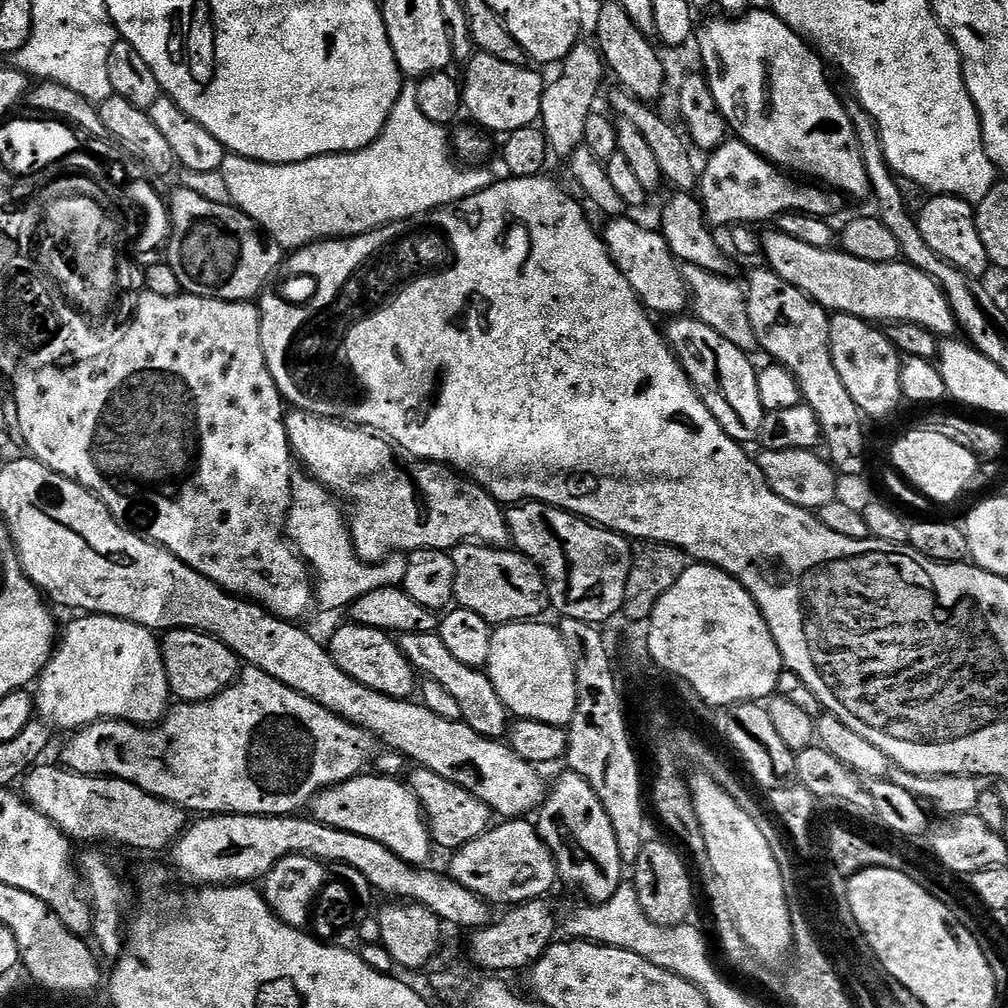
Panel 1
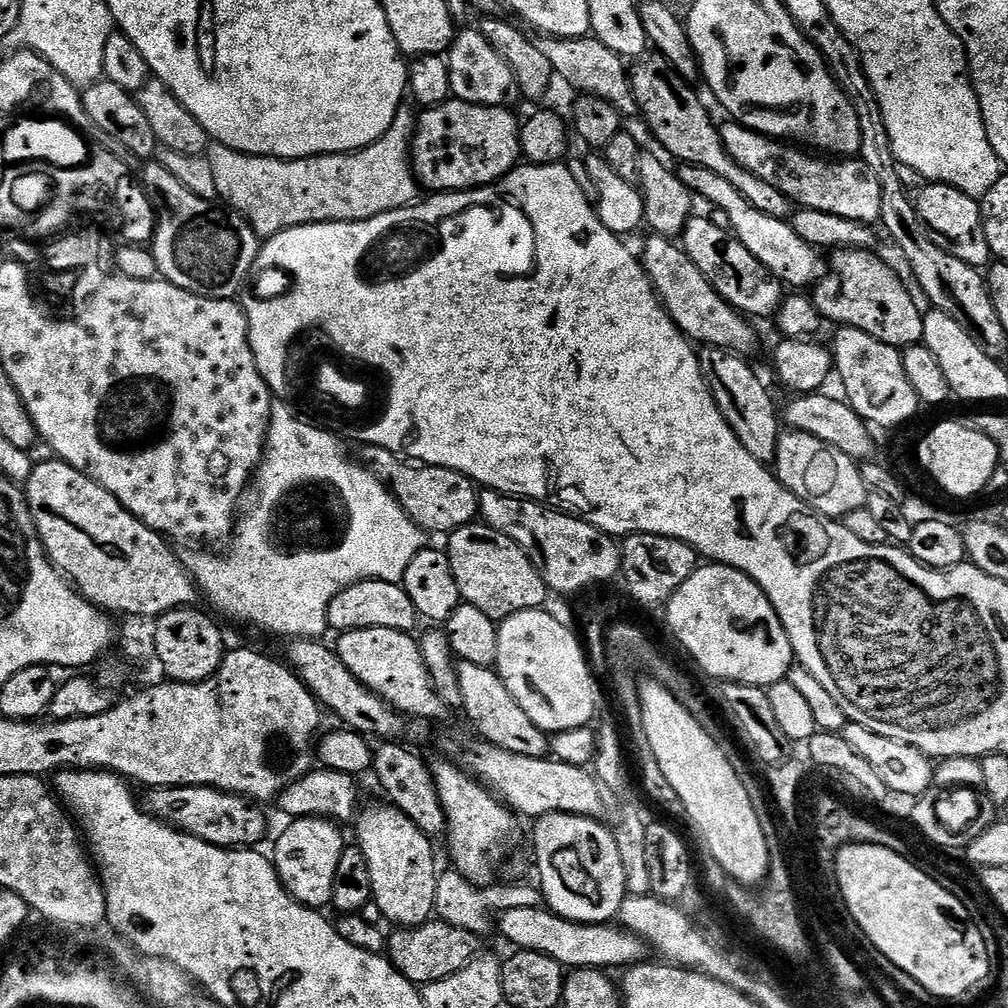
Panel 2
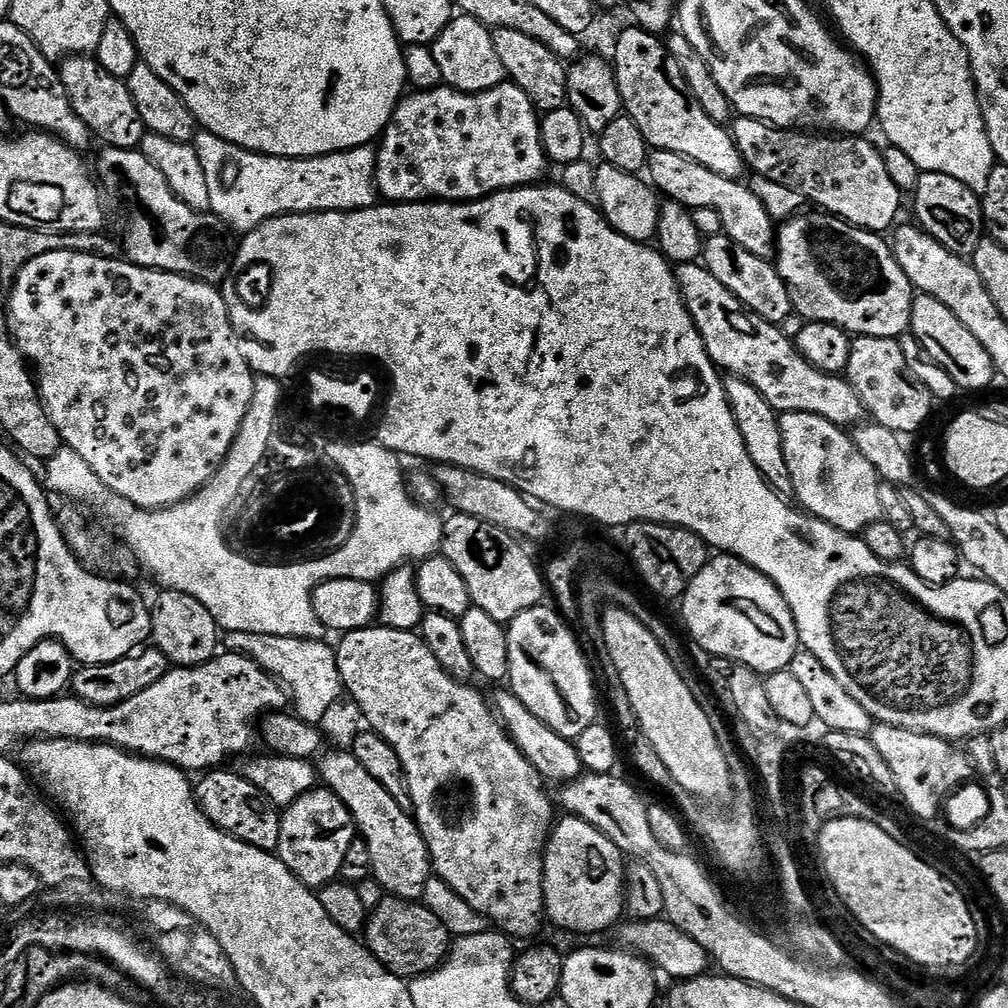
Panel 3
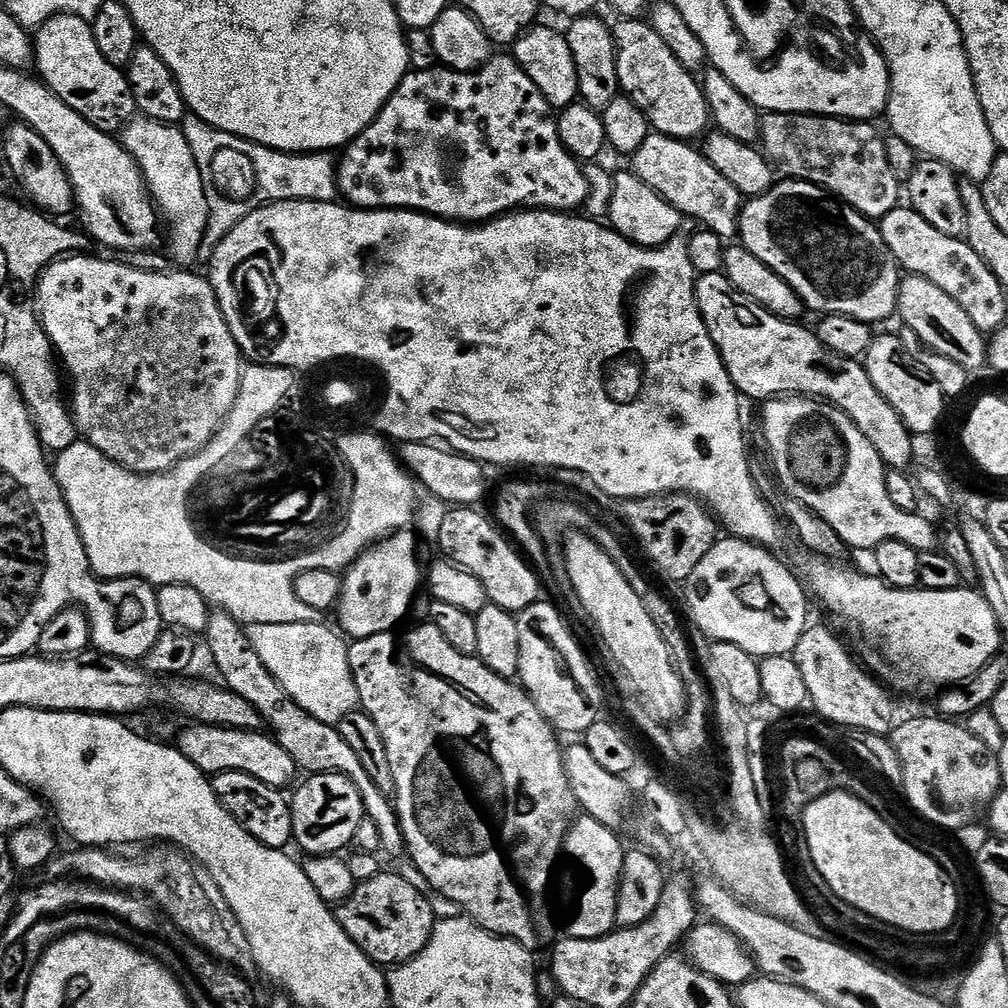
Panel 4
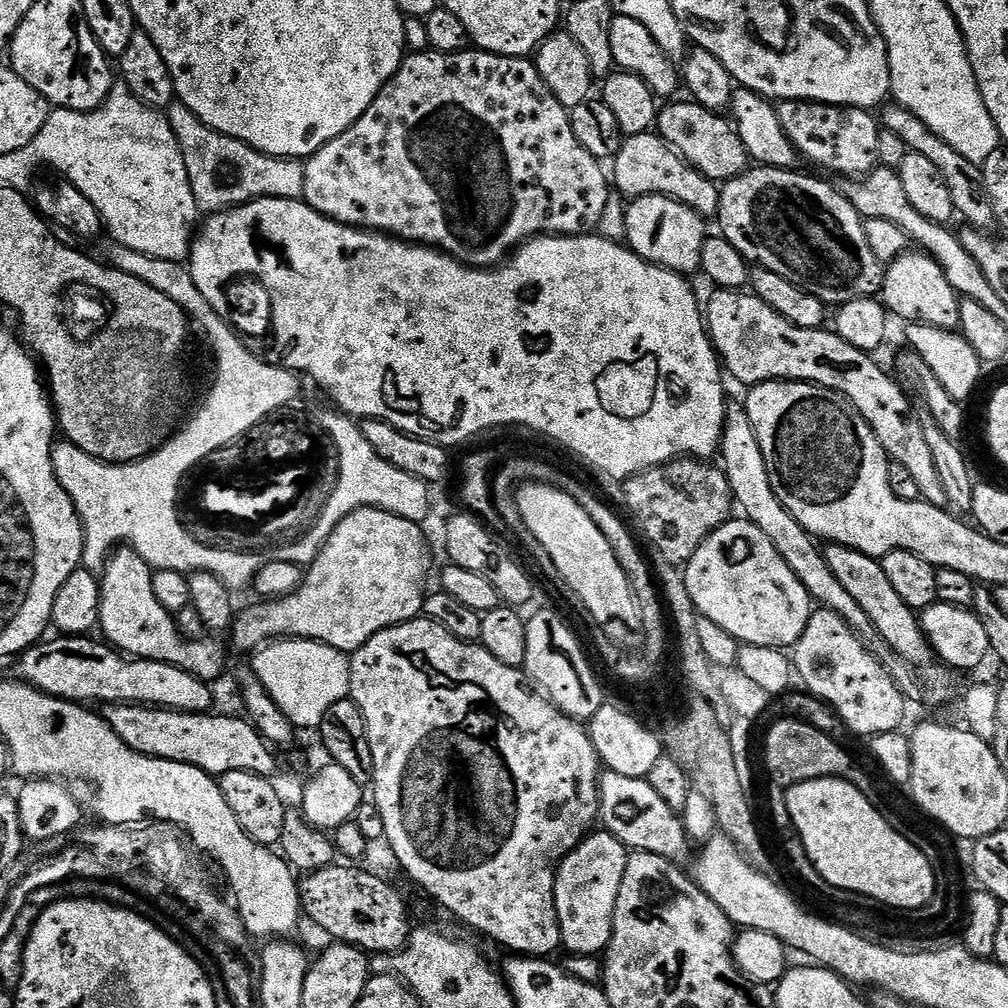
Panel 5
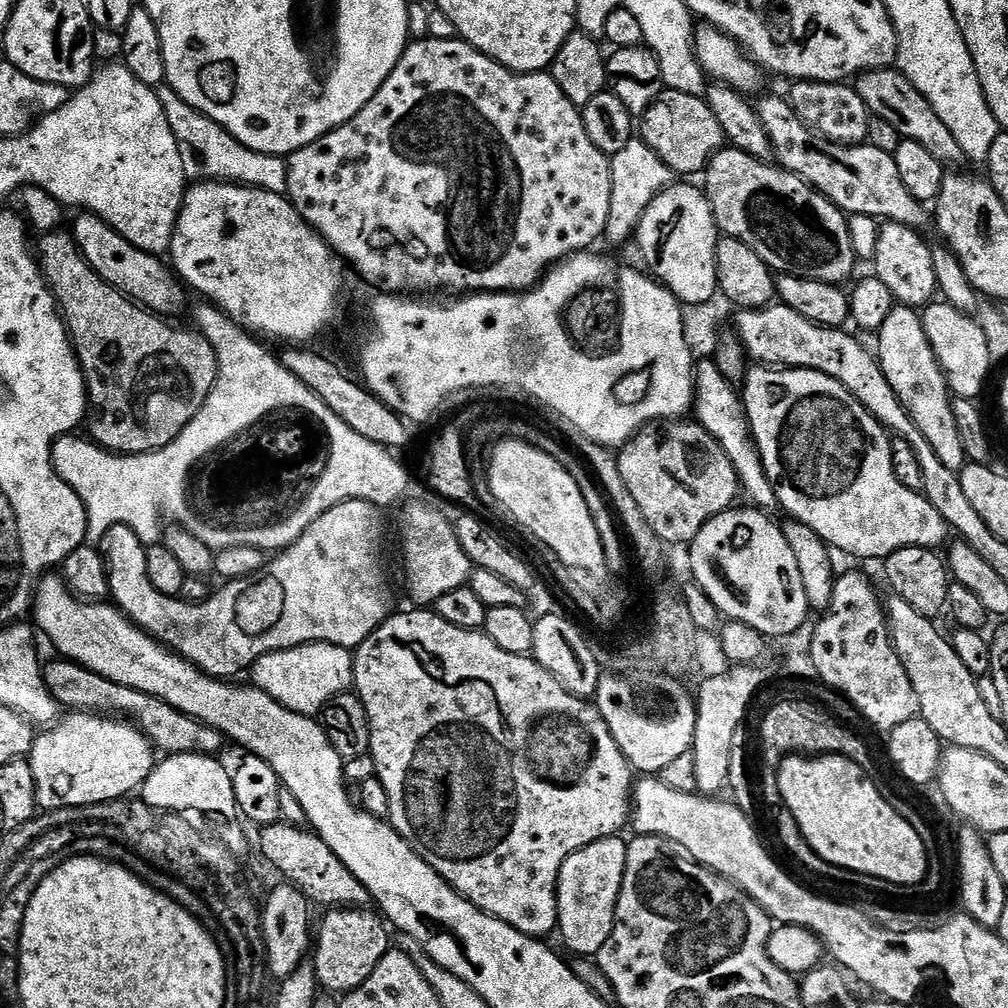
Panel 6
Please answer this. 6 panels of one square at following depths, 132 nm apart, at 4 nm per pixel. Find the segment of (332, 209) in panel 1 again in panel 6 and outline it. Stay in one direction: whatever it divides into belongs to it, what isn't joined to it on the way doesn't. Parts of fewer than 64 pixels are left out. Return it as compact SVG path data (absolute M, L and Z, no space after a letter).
M157 88L156 97L158 102L162 102L162 110L166 110L166 122L170 122L170 130L174 130L178 154L182 154L182 170L186 170L189 181L218 180L221 184L245 184L247 188L261 188L279 196L287 193L288 161L285 157L250 150L218 122L187 104L172 88Z

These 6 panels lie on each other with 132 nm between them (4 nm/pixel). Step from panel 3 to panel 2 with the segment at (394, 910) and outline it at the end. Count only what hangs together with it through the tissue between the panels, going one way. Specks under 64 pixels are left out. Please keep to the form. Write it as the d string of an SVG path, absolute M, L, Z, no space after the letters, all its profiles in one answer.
M437 918L415 929L397 929L393 933L387 937L388 958L408 981L417 986L433 984L464 969L479 955L482 944L481 937Z

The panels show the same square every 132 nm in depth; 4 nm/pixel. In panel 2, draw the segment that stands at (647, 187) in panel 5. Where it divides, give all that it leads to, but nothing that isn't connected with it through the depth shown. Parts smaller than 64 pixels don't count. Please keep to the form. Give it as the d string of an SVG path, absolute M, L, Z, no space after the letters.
M684 166L681 169L678 172L680 181L687 188L691 188L699 199L701 196L702 199L709 200L712 208L721 208L725 211L726 218L729 219L728 227L740 239L742 246L746 246L746 250L750 250L750 254L754 254L754 258L758 258L762 266L766 266L774 273L781 284L792 290L804 290L804 287L815 278L816 271L820 268L820 260L816 257L819 256L817 249L802 242L802 238L794 234L788 220L779 220L770 214L762 214L762 210L750 206L750 202L746 202L746 198L742 198L742 194L738 194L738 190L734 190L734 186L726 182L726 178L714 174L714 170L695 166Z

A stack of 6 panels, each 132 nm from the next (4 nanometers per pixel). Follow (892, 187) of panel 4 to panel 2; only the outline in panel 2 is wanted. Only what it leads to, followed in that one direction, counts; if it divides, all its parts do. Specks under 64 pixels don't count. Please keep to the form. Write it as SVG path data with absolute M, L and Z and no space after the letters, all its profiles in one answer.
M739 122L719 125L724 148L750 174L762 178L774 190L791 198L793 205L810 210L822 210L826 214L838 214L838 218L850 218L875 225L881 216L881 187L877 175L859 158L825 158L800 146L793 146L780 138L763 136Z

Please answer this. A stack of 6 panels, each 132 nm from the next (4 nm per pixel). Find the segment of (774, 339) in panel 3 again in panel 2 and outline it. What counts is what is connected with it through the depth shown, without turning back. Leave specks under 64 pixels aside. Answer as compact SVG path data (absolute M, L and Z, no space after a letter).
M652 234L649 237L644 244L644 256L642 252L644 272L681 332L700 346L726 348L729 352L737 354L749 354L748 352L754 351L756 332L748 325L751 323L713 290L702 270L698 270L698 266L690 262L683 247L667 236Z

